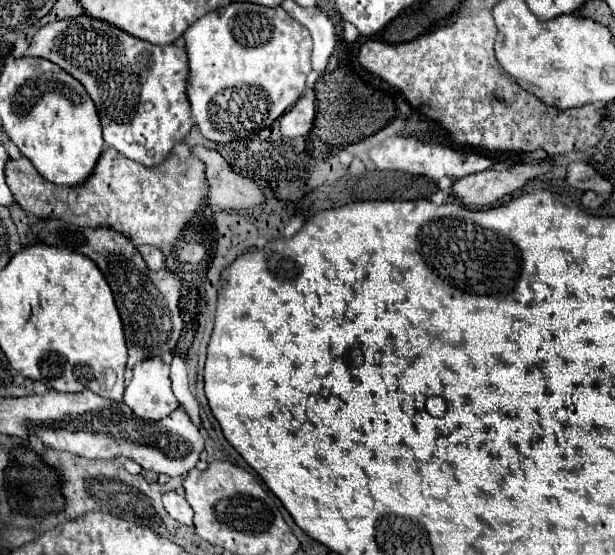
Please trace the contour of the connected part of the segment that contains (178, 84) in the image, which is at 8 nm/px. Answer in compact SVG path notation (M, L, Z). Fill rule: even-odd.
M79 15L79 17L71 17L71 19L61 19L61 21L53 21L53 23L47 23L45 27L41 27L27 51L23 53L23 57L41 57L41 59L47 59L55 65L59 65L63 71L67 71L69 75L73 75L89 93L89 97L93 99L95 107L97 107L97 113L99 113L99 119L101 119L101 125L103 125L103 139L109 147L117 149L121 155L125 155L127 159L135 161L135 163L141 163L145 167L151 167L151 165L159 165L173 149L173 145L177 141L183 141L191 127L193 127L193 119L191 119L191 105L187 103L187 51L183 47L177 47L177 45L151 45L143 39L135 39L133 35L125 35L123 31L119 31L119 27L109 27L109 23L103 23L103 19L91 19L89 15Z

